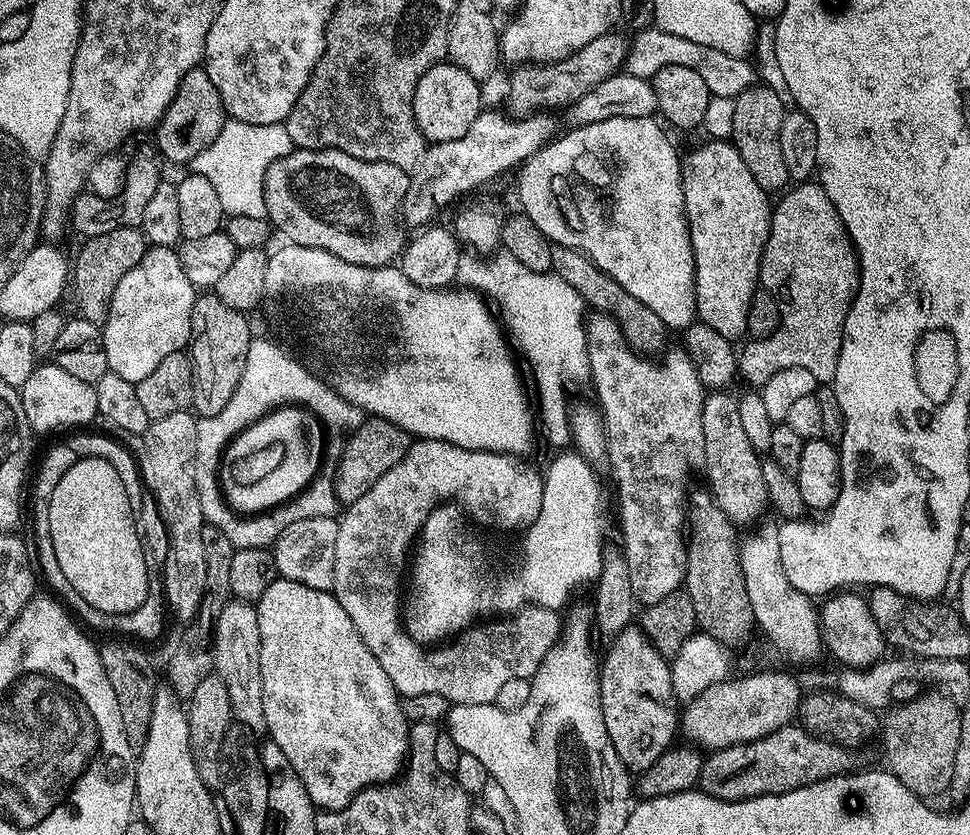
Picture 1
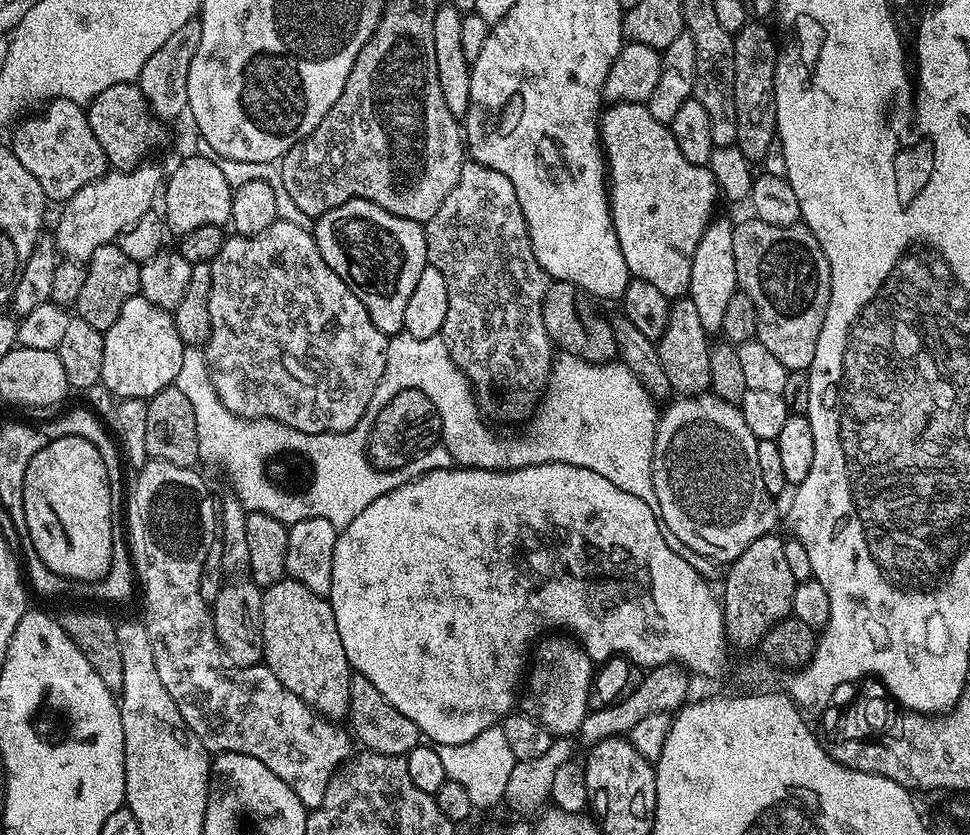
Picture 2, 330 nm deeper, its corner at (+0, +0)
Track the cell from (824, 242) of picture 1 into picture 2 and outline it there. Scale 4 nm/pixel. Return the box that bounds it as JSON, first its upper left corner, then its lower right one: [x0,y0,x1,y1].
[734,218,832,372]

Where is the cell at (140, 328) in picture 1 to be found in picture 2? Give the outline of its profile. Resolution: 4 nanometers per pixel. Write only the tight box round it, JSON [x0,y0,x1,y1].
[100,294,186,400]

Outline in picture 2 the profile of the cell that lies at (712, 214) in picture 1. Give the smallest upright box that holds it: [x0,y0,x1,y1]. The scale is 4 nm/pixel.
[598,103,718,298]

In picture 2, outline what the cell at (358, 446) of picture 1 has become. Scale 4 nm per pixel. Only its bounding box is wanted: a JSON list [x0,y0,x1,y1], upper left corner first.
[368,388,440,470]

